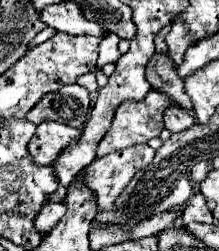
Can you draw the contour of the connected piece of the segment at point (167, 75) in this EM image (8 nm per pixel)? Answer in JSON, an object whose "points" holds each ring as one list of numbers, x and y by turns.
{"points":[[155,54,151,60,155,60,155,64,151,62,147,64,147,80,151,82,151,88,163,90,169,98,173,98,185,110,193,112,193,104,189,96,183,92,183,80,173,70,171,60,165,54]]}

